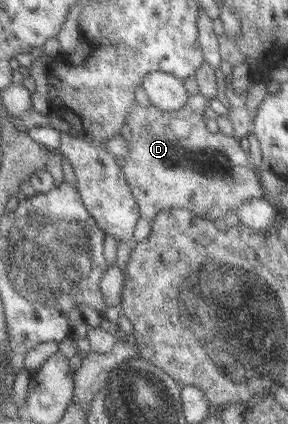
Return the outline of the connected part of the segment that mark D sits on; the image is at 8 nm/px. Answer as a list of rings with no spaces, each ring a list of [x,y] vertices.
[[[197,93],[189,95],[185,106],[173,112],[161,111],[153,105],[141,107],[138,103],[130,110],[127,123],[119,135],[129,146],[129,155],[125,157],[122,170],[140,211],[140,219],[151,222],[159,212],[185,208],[201,218],[217,222],[223,220],[228,211],[236,213],[247,200],[264,197],[260,172],[257,172],[257,167],[241,148],[240,142],[219,131],[213,134],[206,128],[203,119],[210,100]]]

